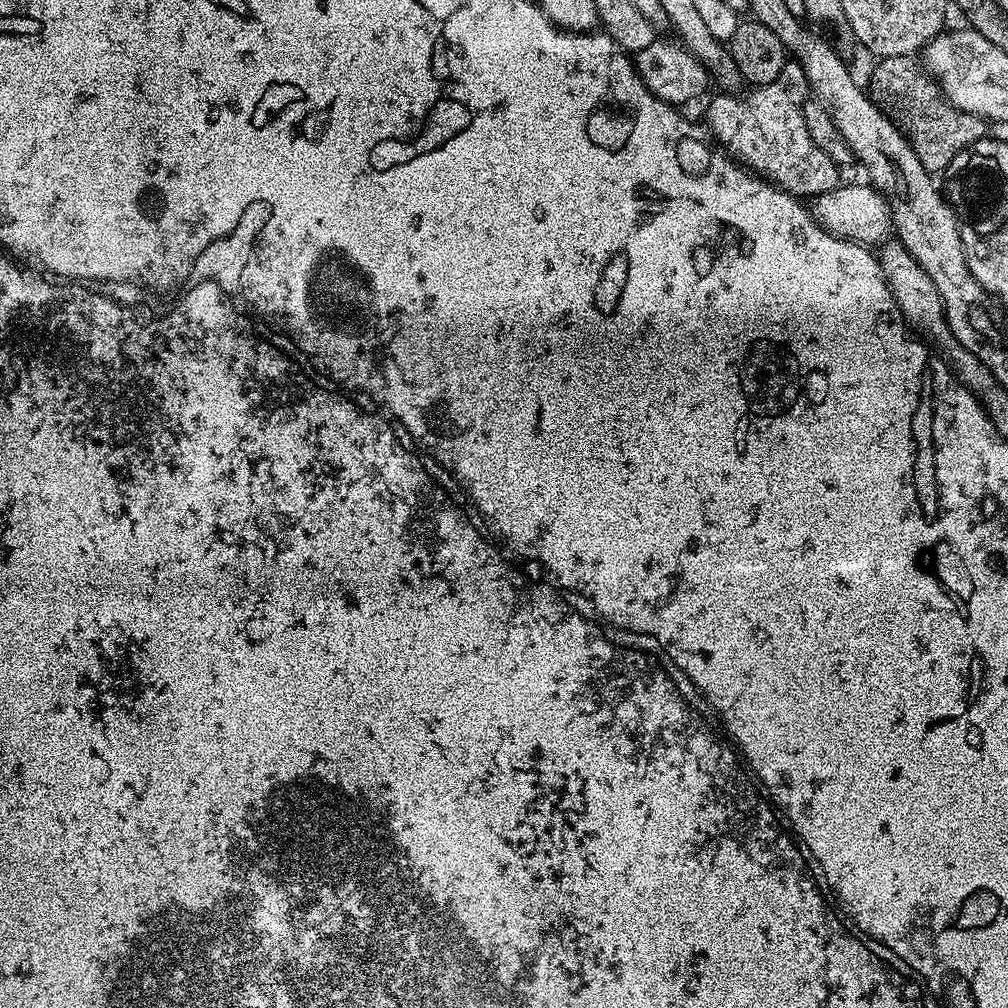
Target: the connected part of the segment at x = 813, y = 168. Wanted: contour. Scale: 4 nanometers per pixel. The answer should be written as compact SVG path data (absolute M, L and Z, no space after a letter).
M795 62L786 63L782 66L782 74L778 78L774 78L774 82L753 87L751 91L752 97L748 100L750 107L780 108L780 132L778 129L772 128L770 121L759 120L754 109L743 108L738 97L716 96L708 108L709 122L707 121L715 143L719 144L737 164L747 168L755 175L764 177L768 183L776 185L783 192L789 192L791 196L815 198L818 194L826 194L830 190L839 188L842 183L841 165L835 164L830 158L830 154L824 154L814 144L814 138L811 137L810 130L807 129L804 106L810 99L810 87L802 66Z

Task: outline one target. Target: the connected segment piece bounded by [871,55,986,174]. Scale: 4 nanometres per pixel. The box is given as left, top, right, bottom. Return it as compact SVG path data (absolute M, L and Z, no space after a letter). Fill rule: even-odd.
M911 55L886 57L877 59L875 63L871 91L877 97L885 96L890 103L896 104L900 111L899 123L912 143L914 154L918 154L918 162L922 162L928 172L943 173L963 148L969 148L974 142L985 139L986 121L983 117L954 107L942 95L939 84L932 79L919 59Z

